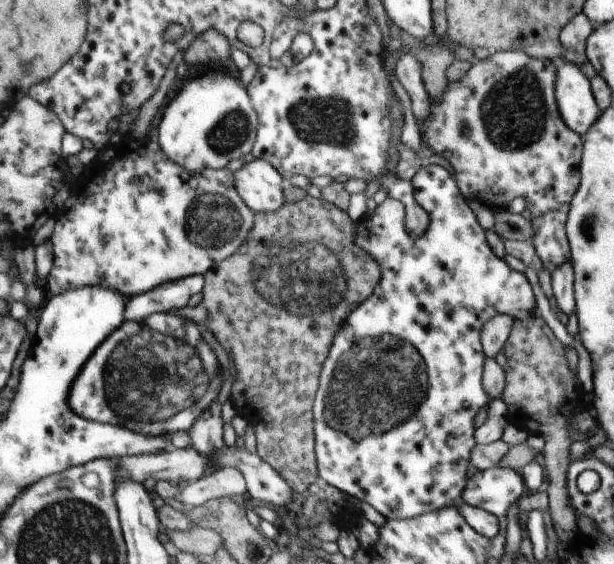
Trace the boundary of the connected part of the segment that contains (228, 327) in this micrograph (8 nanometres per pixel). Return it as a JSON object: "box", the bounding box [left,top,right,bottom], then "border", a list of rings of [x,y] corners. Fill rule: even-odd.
{"box":[172,197,380,495],"border":[[[304,197],[296,201],[296,203],[286,203],[274,211],[273,214],[258,214],[254,219],[254,225],[250,229],[250,233],[242,243],[238,251],[234,251],[234,255],[230,258],[214,265],[203,277],[205,279],[205,287],[202,293],[204,297],[196,307],[186,306],[181,310],[172,311],[175,315],[181,316],[183,319],[190,319],[196,325],[206,327],[216,338],[216,341],[226,350],[229,357],[234,361],[234,369],[236,369],[236,379],[233,383],[230,402],[236,411],[236,414],[246,420],[246,423],[256,429],[257,439],[257,455],[268,463],[278,474],[288,480],[290,488],[293,491],[300,491],[300,494],[307,495],[308,487],[318,481],[319,474],[317,469],[317,459],[315,455],[315,435],[313,421],[313,401],[319,389],[319,376],[323,364],[329,355],[330,347],[338,333],[338,329],[348,318],[348,315],[354,311],[358,305],[362,305],[378,286],[380,281],[380,265],[378,261],[370,255],[368,251],[364,251],[354,243],[356,237],[355,223],[347,215],[346,211],[338,209],[336,205],[328,203],[323,198],[314,199],[314,197]]]}

